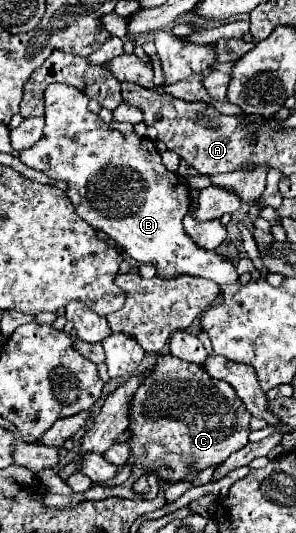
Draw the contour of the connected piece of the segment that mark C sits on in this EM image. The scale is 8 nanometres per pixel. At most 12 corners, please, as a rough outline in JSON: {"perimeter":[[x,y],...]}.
{"perimeter":[[162,354],[130,406],[130,464],[180,482],[248,444],[228,382]]}

